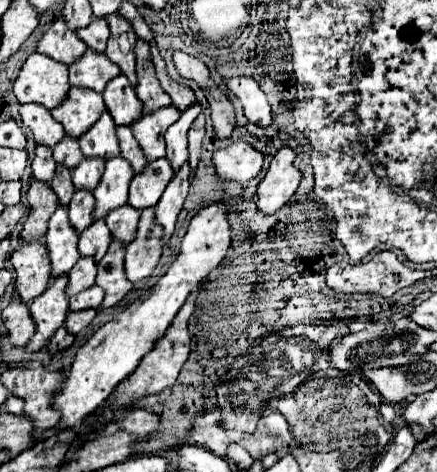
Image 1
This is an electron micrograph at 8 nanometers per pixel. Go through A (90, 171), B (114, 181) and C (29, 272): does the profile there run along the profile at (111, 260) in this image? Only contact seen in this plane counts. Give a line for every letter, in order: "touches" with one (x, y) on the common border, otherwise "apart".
A: apart
B: apart
C: apart

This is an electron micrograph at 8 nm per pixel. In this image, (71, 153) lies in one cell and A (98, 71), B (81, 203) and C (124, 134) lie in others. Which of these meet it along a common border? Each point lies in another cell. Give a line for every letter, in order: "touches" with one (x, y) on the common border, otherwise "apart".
A: apart
B: apart
C: apart

